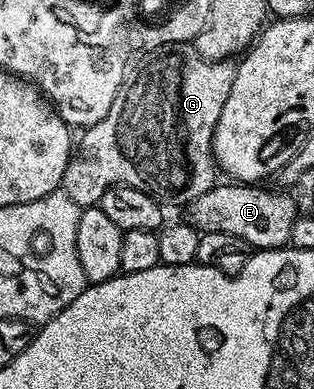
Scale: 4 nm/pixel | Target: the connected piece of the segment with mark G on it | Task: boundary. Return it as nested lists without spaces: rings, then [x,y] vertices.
[[[171,43],[154,50],[158,51],[152,52],[135,71],[133,68],[127,74],[104,121],[87,127],[84,141],[73,148],[64,169],[61,190],[66,191],[80,209],[95,206],[110,187],[140,189],[159,201],[171,199],[185,205],[216,185],[214,130],[232,89],[235,64],[206,60],[189,43]]]

